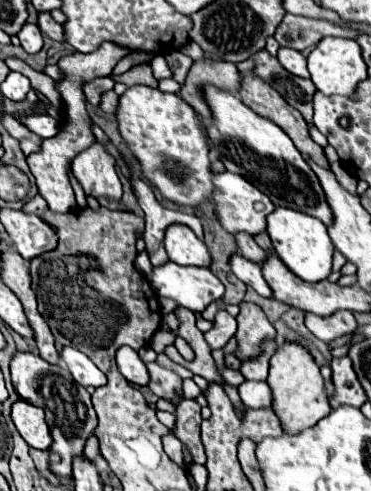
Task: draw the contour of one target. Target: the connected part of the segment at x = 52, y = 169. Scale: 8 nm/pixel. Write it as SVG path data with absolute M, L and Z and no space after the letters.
M105 42L101 44L101 48L97 48L95 52L89 54L81 54L81 52L73 52L69 56L63 56L59 60L59 70L63 74L63 78L57 82L57 90L61 92L63 98L63 108L61 108L61 118L59 118L59 132L53 138L43 138L41 146L37 152L29 154L27 164L37 180L37 188L39 194L47 200L49 210L57 212L57 214L67 214L67 212L75 212L77 210L77 202L75 202L75 194L73 194L73 186L69 180L69 164L73 160L73 156L77 156L81 150L89 148L89 144L95 142L95 134L93 134L93 120L87 112L87 100L85 100L85 92L83 86L89 80L95 80L99 76L109 76L113 66L127 56L131 50Z

